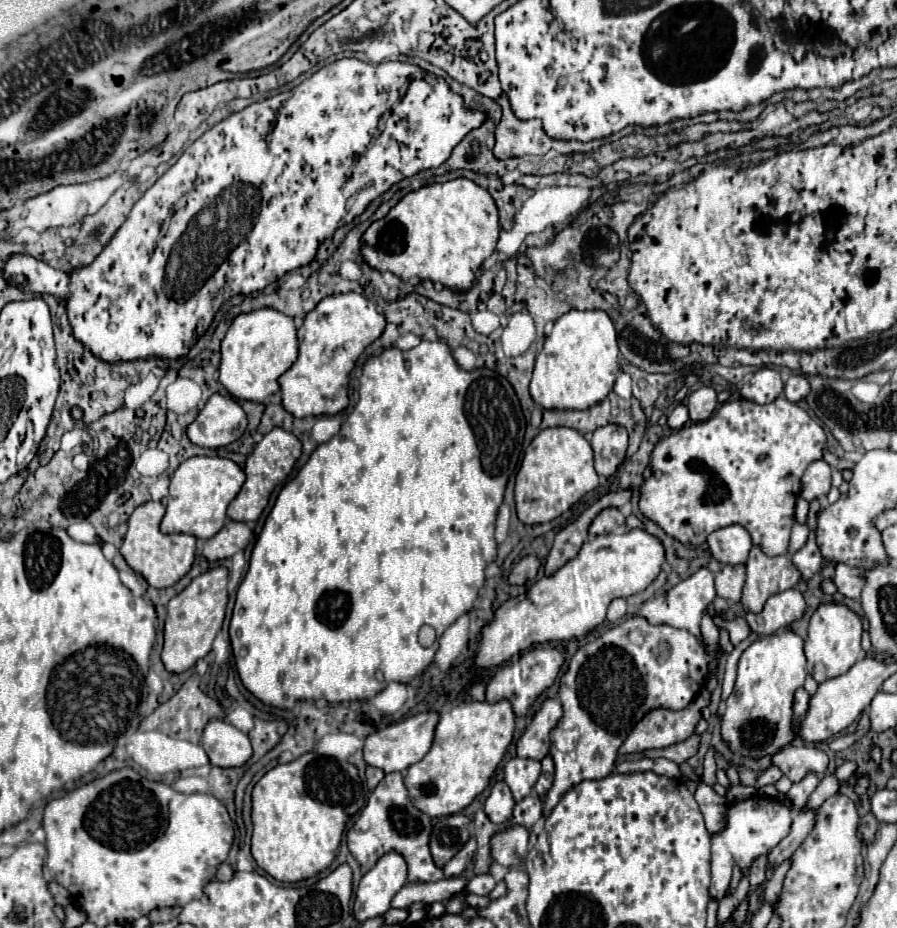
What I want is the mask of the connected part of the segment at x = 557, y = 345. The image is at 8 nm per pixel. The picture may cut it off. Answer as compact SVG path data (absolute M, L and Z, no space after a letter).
M570 310L554 322L554 330L546 336L542 352L536 356L529 392L534 402L548 410L582 410L602 402L608 396L618 376L618 370L618 342L610 316L604 310Z

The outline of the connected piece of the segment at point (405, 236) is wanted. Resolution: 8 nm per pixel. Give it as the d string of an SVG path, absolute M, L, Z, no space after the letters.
M456 178L422 186L400 198L384 218L366 228L360 238L360 256L370 268L388 270L402 280L418 276L452 290L468 290L482 260L496 250L498 232L498 210L490 192L468 178Z

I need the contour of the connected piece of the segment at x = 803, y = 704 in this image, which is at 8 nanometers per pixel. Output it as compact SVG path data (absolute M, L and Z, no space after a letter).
M798 688L796 694L794 694L794 706L792 706L792 712L794 716L804 716L806 714L806 708L808 708L808 698L810 694L804 690L804 688Z

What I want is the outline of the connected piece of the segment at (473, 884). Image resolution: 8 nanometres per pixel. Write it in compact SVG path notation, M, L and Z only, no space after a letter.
M476 874L468 880L464 890L472 892L472 894L478 894L478 896L486 896L494 888L494 884L496 884L496 880L490 874Z

